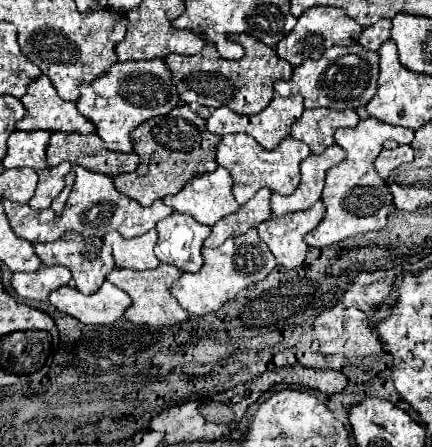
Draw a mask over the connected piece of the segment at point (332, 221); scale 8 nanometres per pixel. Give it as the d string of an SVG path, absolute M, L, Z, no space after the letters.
M373 117L363 119L353 129L339 129L335 133L335 141L345 149L347 157L343 163L339 163L337 167L327 171L325 189L323 189L323 203L325 203L327 211L325 211L323 221L305 237L305 243L309 247L323 249L323 247L329 247L347 237L367 233L367 231L379 231L385 227L393 197L387 189L387 183L377 175L373 161L381 153L383 143L389 139L409 145L413 141L413 133L411 133L411 129L393 127L383 121L375 121Z

